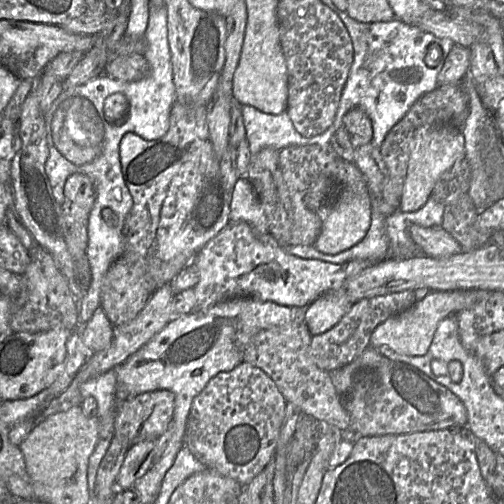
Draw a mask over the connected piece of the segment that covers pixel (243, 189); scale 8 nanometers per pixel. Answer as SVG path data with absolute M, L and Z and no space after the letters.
M246 177L237 180L231 193L230 220L248 223L259 236L269 234L262 204Z

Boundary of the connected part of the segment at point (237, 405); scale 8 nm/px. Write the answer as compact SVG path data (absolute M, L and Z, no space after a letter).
M243 362L230 371L215 375L193 399L184 446L205 467L244 486L273 457L285 418L286 404L274 381L264 371Z

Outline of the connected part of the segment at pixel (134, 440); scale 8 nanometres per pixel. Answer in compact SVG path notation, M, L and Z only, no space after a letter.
M169 390L145 392L115 407L113 438L133 446L161 437L174 412L175 395Z

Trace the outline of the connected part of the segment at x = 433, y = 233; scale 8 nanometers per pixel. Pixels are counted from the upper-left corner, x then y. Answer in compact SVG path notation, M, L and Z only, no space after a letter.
M412 225L409 234L424 256L440 258L463 252L460 243L442 226Z

